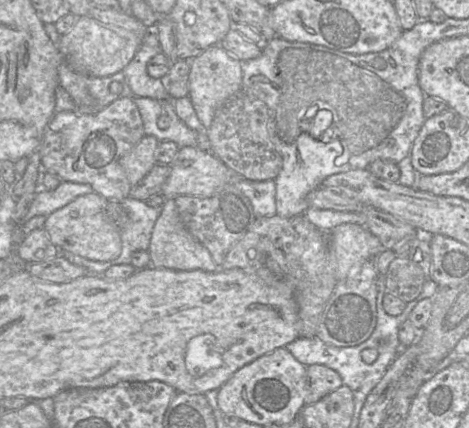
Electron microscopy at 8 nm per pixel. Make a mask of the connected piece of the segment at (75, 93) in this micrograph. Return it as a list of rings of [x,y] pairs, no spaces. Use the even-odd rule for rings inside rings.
[[[66,62],[58,68],[59,87],[72,98],[77,107],[95,108],[99,112],[117,100],[119,94],[110,91],[112,82],[121,84],[123,97],[131,96],[122,72],[107,77],[90,77],[74,71]]]

